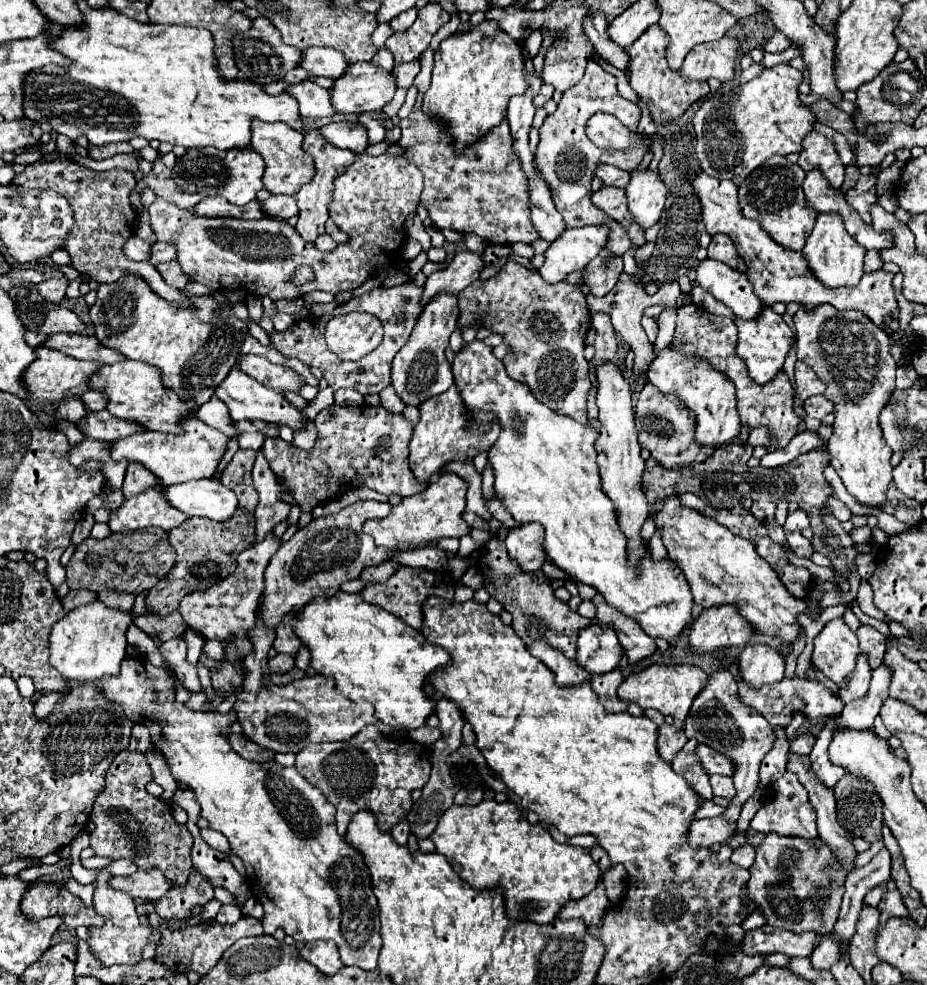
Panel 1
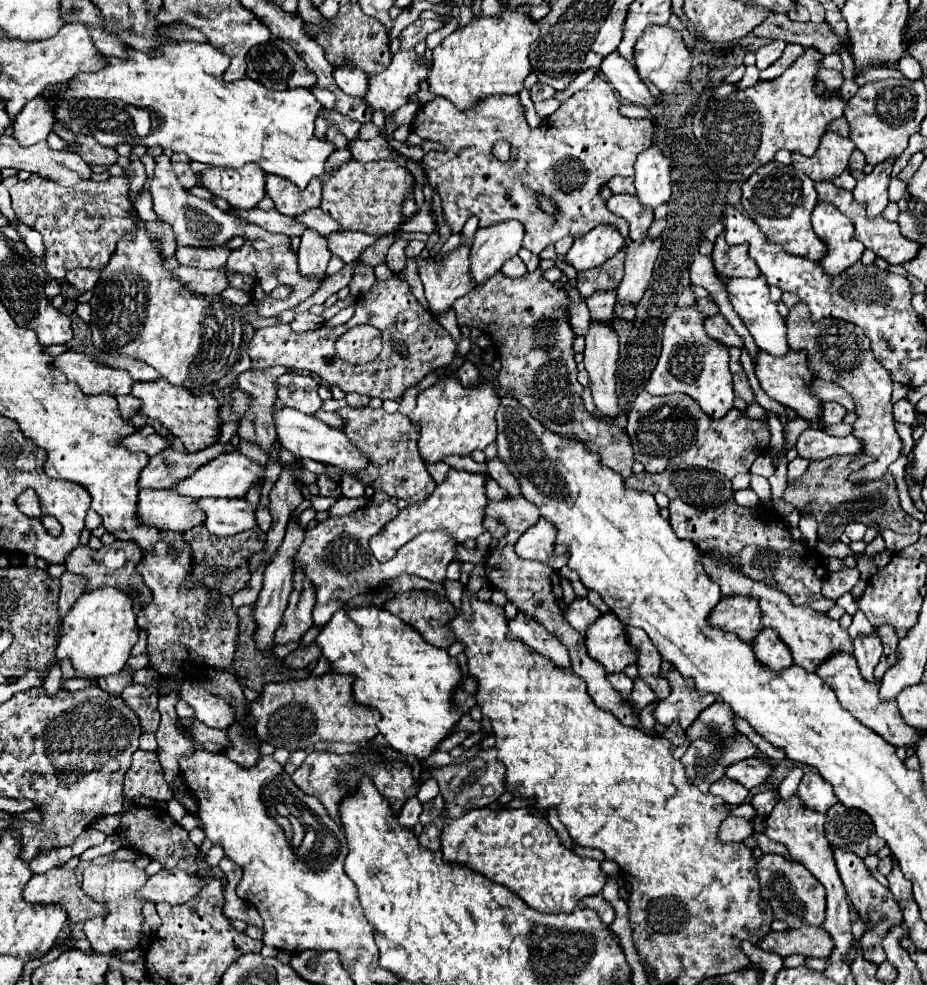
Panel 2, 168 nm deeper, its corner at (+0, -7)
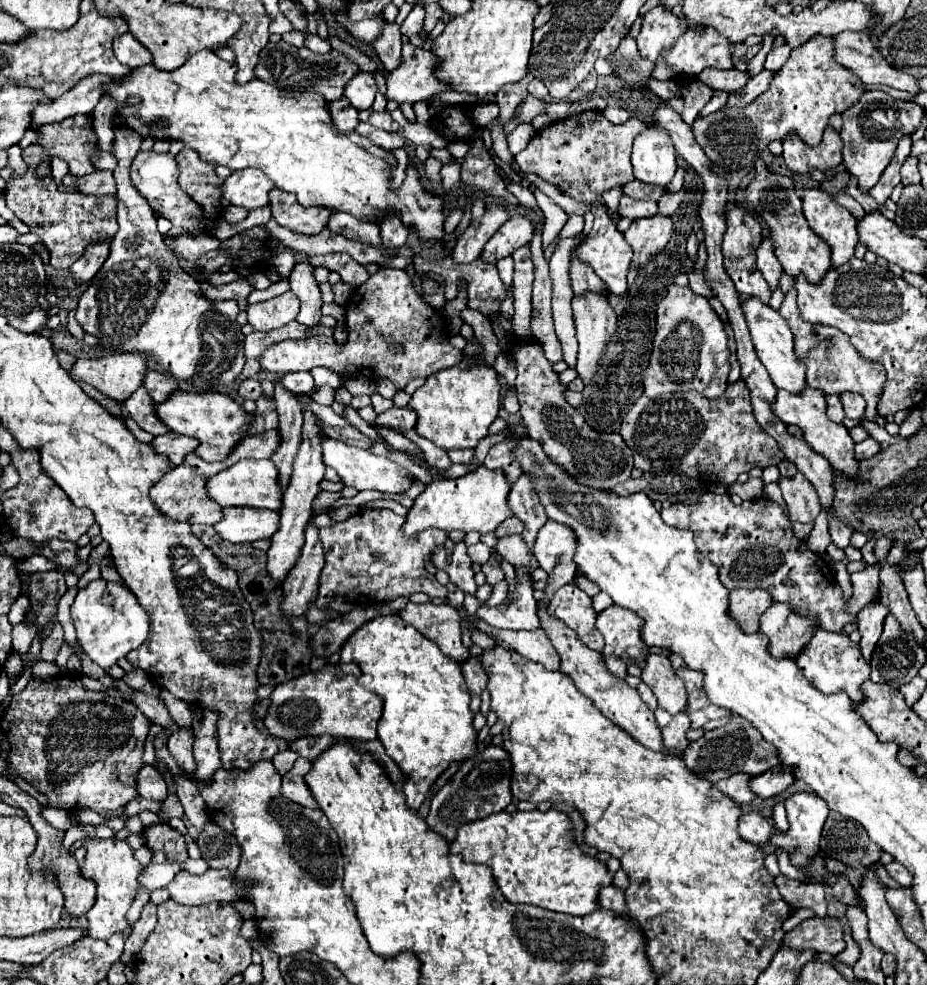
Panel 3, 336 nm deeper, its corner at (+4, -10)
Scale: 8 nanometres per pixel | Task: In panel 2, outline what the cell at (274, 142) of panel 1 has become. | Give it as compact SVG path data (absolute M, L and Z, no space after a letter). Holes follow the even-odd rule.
M266 176L266 194L274 200L276 210L284 216L296 218L304 214L310 208L318 208L322 200L322 182L312 180L310 188L306 192L298 192L288 180L282 180L278 176Z

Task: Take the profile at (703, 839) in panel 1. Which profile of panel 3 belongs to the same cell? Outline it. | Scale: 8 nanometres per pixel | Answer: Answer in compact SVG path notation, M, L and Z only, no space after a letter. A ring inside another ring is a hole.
M746 813L746 815L742 815L742 819L738 819L738 833L748 843L762 845L762 843L766 843L770 839L770 835L774 831L770 829L770 825L764 819L764 815L760 815L760 813Z

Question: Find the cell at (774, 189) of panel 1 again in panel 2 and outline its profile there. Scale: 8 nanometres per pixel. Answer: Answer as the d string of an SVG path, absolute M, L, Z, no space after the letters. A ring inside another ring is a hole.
M780 162L764 164L742 186L742 206L746 214L762 228L770 242L780 244L794 256L820 262L828 248L812 230L810 214L816 204L818 196L814 190L814 182L804 172Z

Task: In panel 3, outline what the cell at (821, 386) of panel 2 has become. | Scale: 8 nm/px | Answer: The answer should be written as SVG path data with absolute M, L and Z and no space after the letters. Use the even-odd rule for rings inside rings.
M842 393L840 399L842 399L842 405L844 405L844 411L846 411L848 419L860 419L864 415L866 403L864 403L862 395L858 395L858 393Z

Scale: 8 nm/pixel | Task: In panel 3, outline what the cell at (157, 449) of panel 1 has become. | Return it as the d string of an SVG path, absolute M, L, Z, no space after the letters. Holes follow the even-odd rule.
M242 459L232 467L220 471L206 481L206 495L222 507L264 507L278 511L282 507L282 493L278 487L278 471L270 459Z

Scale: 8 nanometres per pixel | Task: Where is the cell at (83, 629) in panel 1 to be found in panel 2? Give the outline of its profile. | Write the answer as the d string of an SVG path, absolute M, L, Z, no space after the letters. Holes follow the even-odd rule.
M102 586L98 590L84 592L74 606L68 610L64 618L64 634L56 650L56 658L70 658L78 676L102 678L110 674L118 674L126 660L130 658L130 650L138 642L138 626L136 614L132 610L132 598L116 588Z

